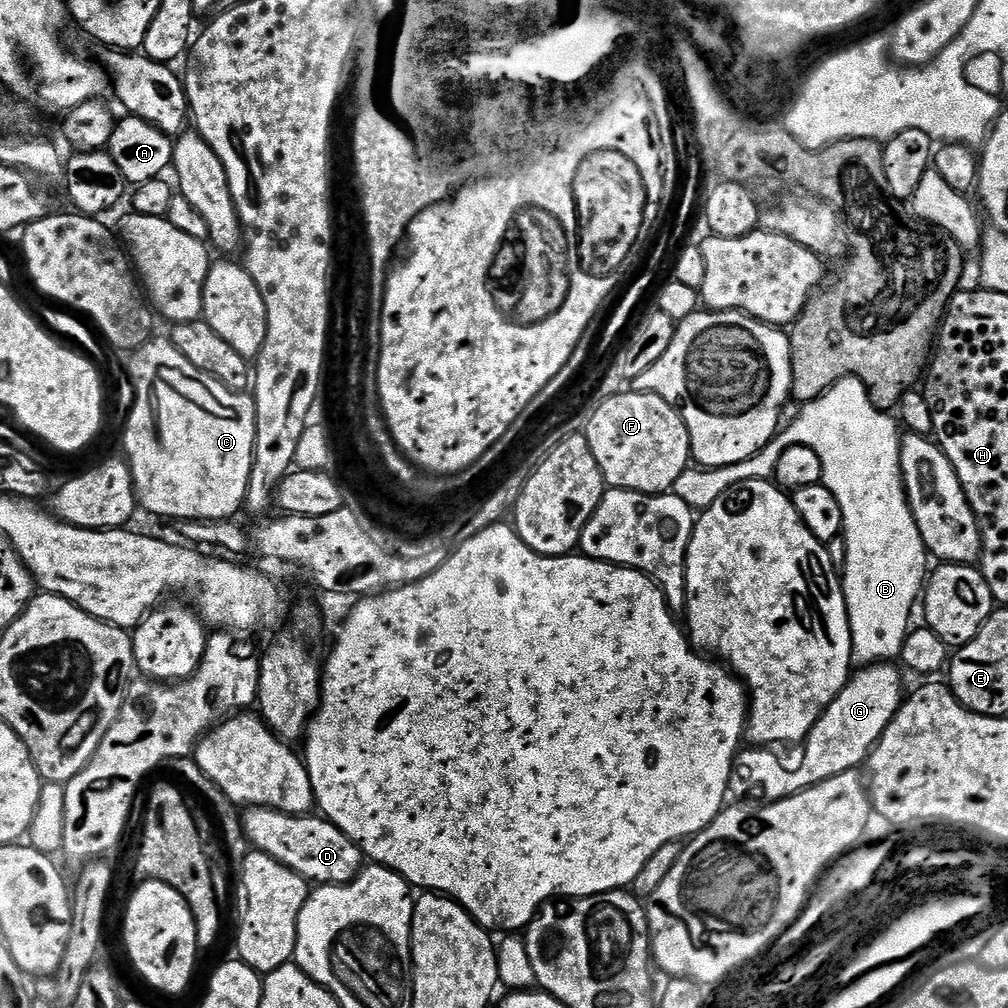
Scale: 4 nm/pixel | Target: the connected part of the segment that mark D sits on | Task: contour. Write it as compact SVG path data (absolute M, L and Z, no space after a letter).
M249 808L243 813L242 823L244 833L249 845L257 852L270 854L282 866L294 870L298 875L313 885L321 884L349 884L354 877L365 867L366 857L353 840L346 838L338 826L334 826L329 820L320 814L305 814L303 816L291 816L285 812L275 812L272 808Z

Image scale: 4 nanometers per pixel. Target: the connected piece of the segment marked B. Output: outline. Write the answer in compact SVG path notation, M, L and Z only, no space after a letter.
M855 376L842 378L834 386L825 390L817 400L810 401L799 410L801 412L793 418L792 424L785 423L782 430L777 431L775 440L771 440L762 451L754 454L746 462L709 469L690 466L678 476L678 481L671 489L672 494L681 498L693 510L706 509L736 483L775 477L780 449L789 448L791 444L810 446L810 450L814 450L814 454L822 458L824 487L830 490L830 494L834 494L834 498L838 498L838 506L842 506L844 519L842 535L845 540L842 583L852 635L853 665L867 666L895 661L900 655L908 637L910 625L913 623L911 622L912 607L915 604L917 607L930 575L930 563L928 564L930 553L928 547L922 542L922 534L918 534L918 522L914 522L914 514L908 505L904 475L900 469L901 429L889 413L872 405L872 399L868 397L868 388Z

